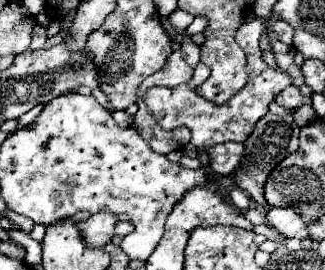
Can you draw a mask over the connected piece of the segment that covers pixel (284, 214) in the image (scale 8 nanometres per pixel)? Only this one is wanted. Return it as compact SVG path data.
M271 208L267 222L285 238L307 238L305 222L291 208Z

